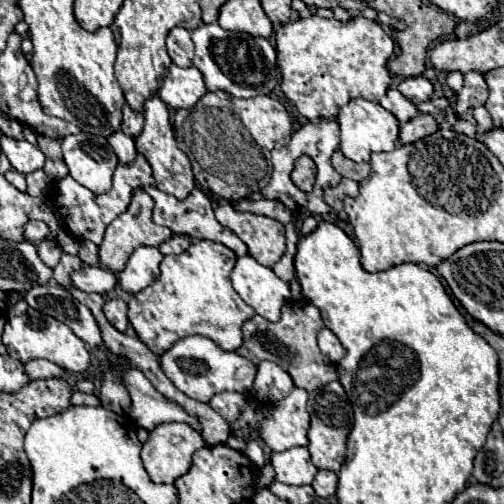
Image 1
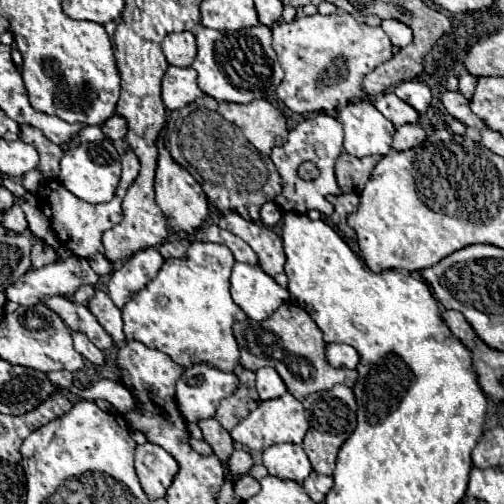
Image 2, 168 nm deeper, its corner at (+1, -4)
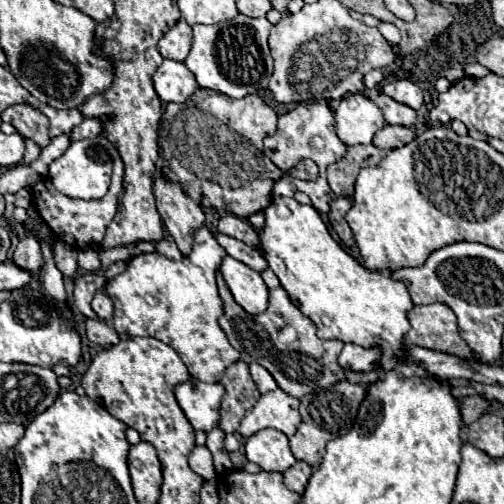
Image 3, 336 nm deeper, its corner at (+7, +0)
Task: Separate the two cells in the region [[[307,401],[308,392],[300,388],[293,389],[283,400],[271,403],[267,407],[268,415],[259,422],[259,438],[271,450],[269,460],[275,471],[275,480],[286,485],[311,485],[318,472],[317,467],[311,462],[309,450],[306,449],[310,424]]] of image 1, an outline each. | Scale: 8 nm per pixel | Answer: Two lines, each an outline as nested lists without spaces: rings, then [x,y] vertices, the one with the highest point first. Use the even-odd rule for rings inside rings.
[[[296,388],[283,398],[275,401],[267,407],[268,415],[259,422],[259,438],[269,447],[271,452],[283,452],[300,446],[307,446],[309,443],[307,433],[310,424],[310,414],[307,411],[306,403],[308,401],[308,392]]]
[[[306,446],[287,449],[283,452],[271,452],[270,465],[275,471],[275,480],[286,485],[311,485],[318,470]]]

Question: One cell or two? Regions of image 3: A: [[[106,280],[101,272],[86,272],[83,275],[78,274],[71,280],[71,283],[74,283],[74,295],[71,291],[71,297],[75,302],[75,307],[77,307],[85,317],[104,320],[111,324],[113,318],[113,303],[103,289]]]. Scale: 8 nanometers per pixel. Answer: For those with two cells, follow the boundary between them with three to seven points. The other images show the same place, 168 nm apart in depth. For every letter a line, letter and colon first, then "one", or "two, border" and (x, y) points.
A: two, border (102, 288), (93, 295), (90, 302), (91, 308), (100, 318)

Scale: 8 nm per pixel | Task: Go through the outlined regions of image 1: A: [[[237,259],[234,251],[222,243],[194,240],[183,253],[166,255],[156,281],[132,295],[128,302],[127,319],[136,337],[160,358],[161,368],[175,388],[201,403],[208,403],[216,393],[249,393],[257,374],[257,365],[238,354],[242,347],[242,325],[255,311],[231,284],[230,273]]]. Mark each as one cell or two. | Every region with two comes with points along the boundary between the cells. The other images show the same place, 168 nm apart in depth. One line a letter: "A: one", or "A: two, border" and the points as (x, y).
A: two, border (237, 352), (223, 350), (206, 336), (193, 334), (177, 340), (160, 358)

